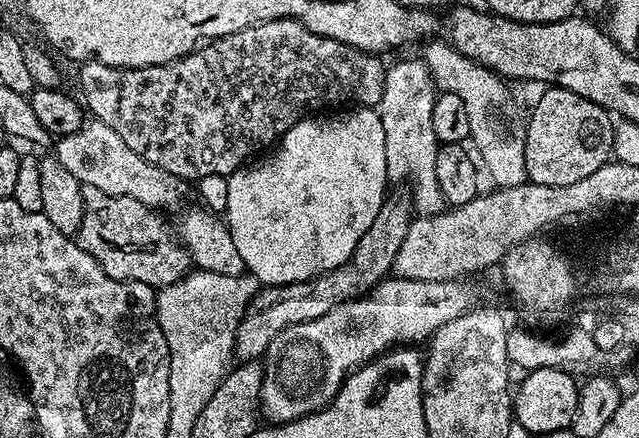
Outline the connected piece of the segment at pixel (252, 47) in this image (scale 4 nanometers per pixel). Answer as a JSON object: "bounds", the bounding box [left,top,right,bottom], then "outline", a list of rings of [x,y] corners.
{"bounds":[79,19,387,181],"outline":[[[274,19],[264,23],[254,23],[252,27],[241,29],[237,33],[229,33],[220,39],[204,42],[195,50],[190,51],[189,54],[181,56],[180,59],[175,59],[172,63],[162,63],[152,67],[114,67],[113,65],[105,65],[94,61],[84,62],[80,66],[83,68],[79,71],[79,87],[83,90],[81,99],[86,110],[90,114],[92,111],[95,114],[92,116],[98,122],[109,125],[109,129],[113,129],[113,133],[117,133],[117,137],[121,137],[121,141],[125,141],[125,145],[129,145],[129,149],[133,149],[133,153],[145,157],[145,161],[173,173],[181,180],[198,181],[201,177],[209,177],[210,175],[232,175],[234,171],[239,170],[250,160],[247,158],[254,151],[265,150],[264,152],[266,152],[268,149],[274,148],[279,140],[283,138],[283,134],[296,121],[304,118],[308,112],[319,113],[324,109],[335,109],[338,108],[335,107],[338,103],[351,103],[347,105],[362,105],[374,108],[381,101],[381,93],[385,89],[385,77],[387,76],[387,67],[379,59],[382,58],[378,54],[368,53],[344,43],[338,43],[329,37],[321,37],[297,19]]]}

